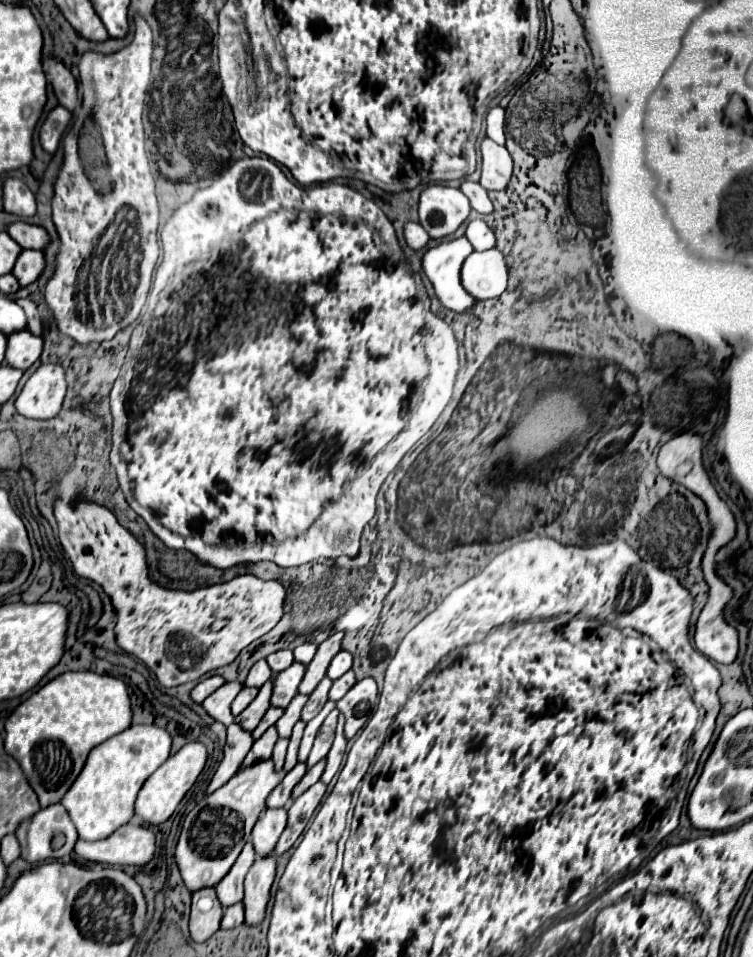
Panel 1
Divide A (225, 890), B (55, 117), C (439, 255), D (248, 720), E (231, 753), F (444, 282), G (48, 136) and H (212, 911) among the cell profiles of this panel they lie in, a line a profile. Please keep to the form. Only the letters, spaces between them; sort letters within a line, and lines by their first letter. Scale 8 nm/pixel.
A
B G
C F
D
E
H

